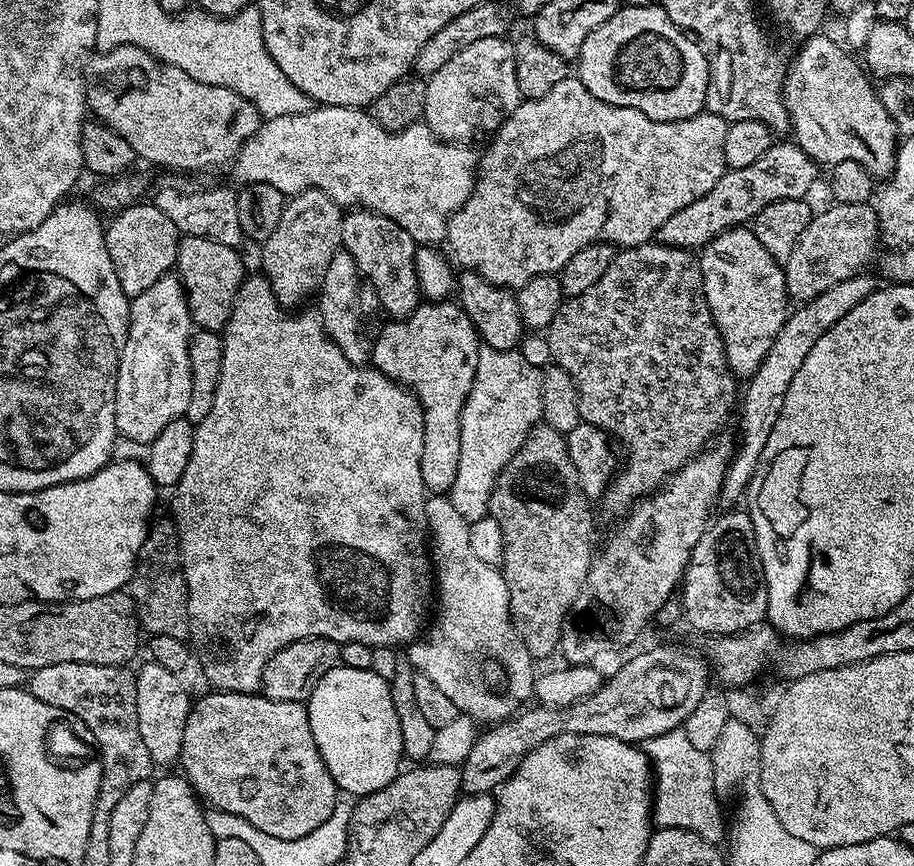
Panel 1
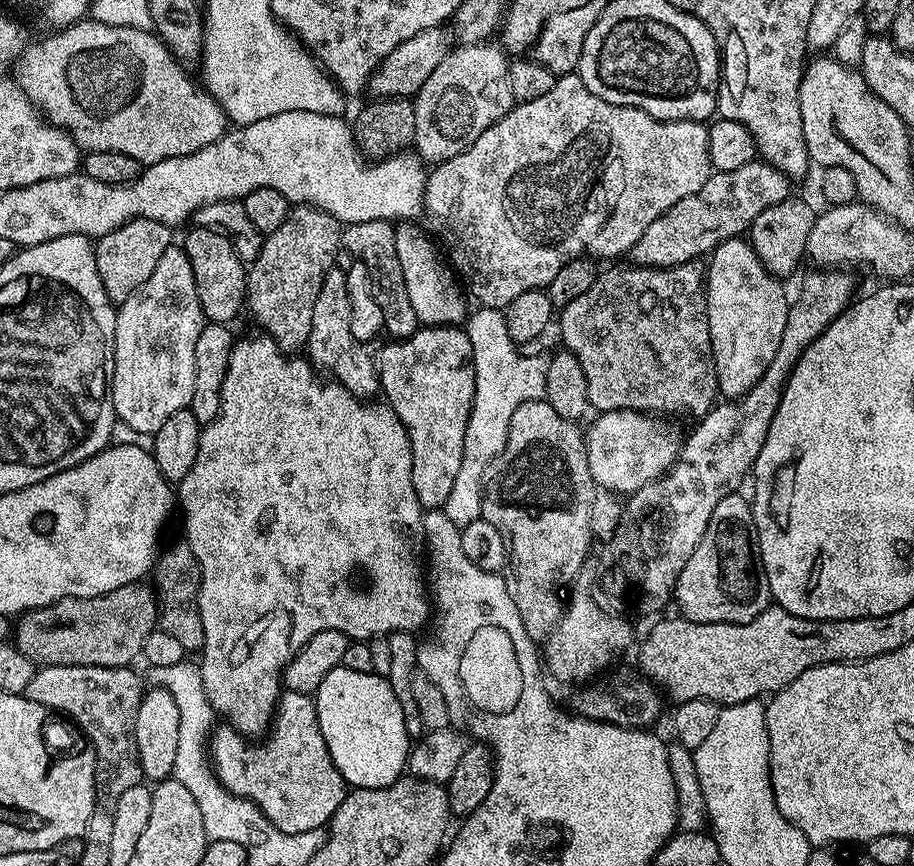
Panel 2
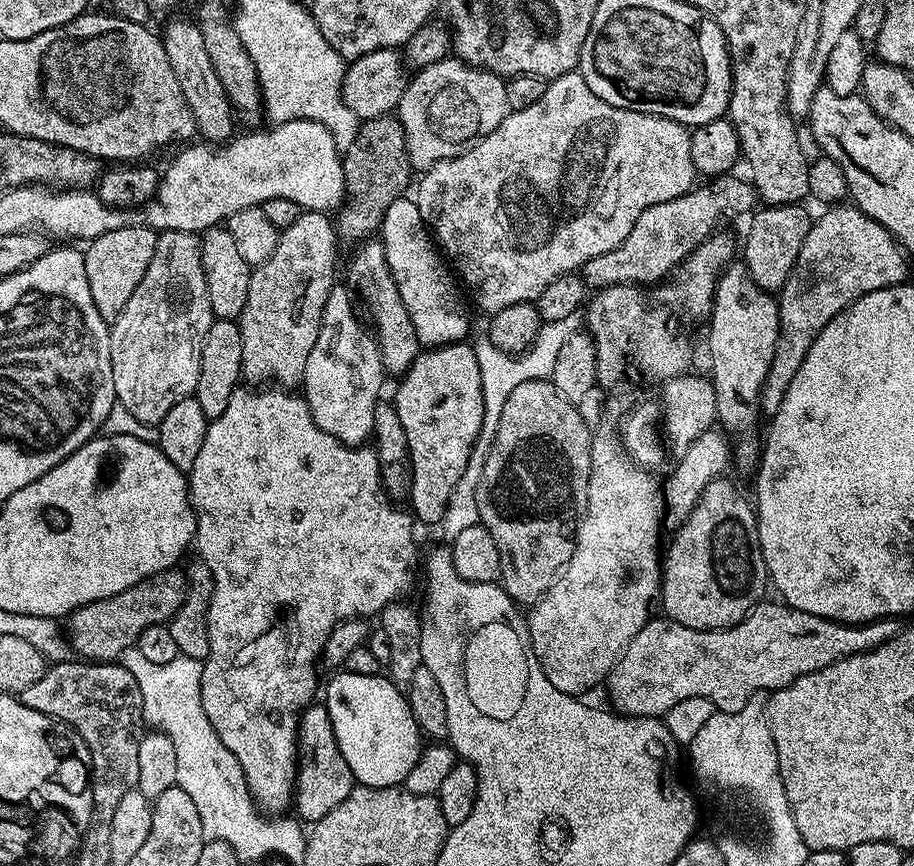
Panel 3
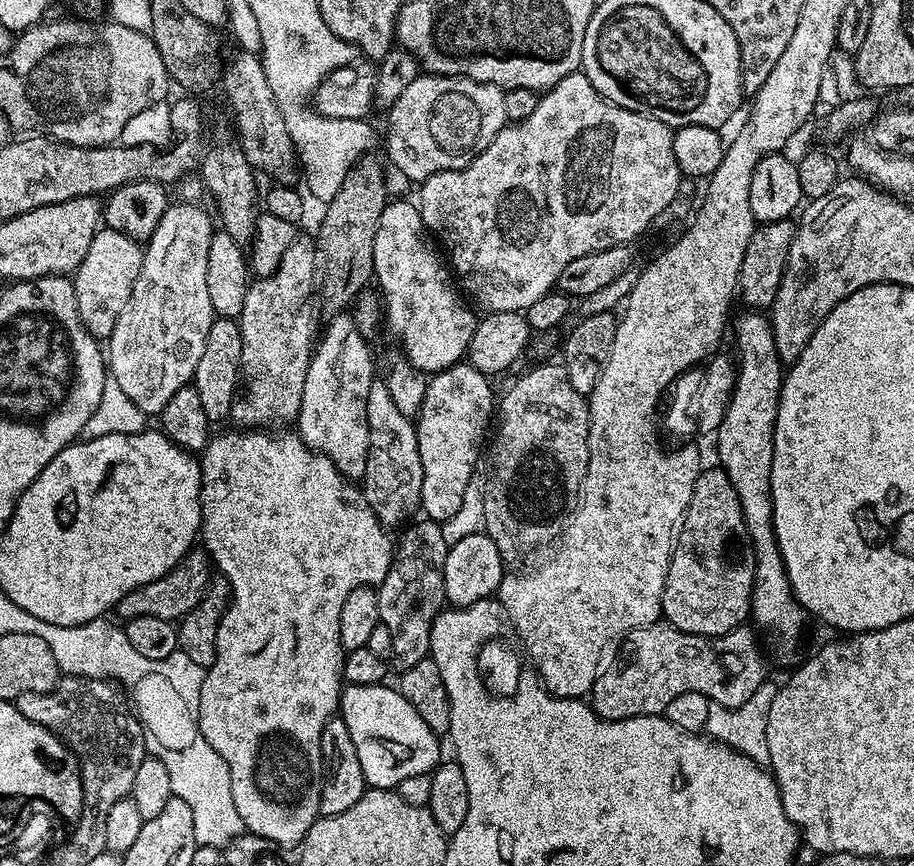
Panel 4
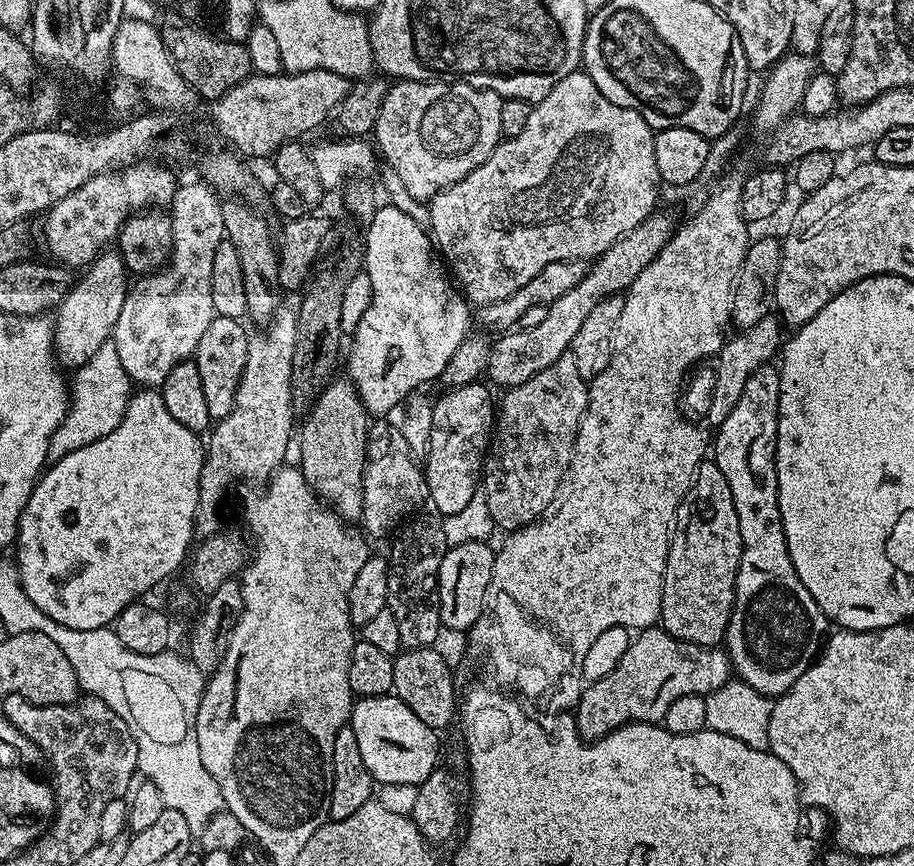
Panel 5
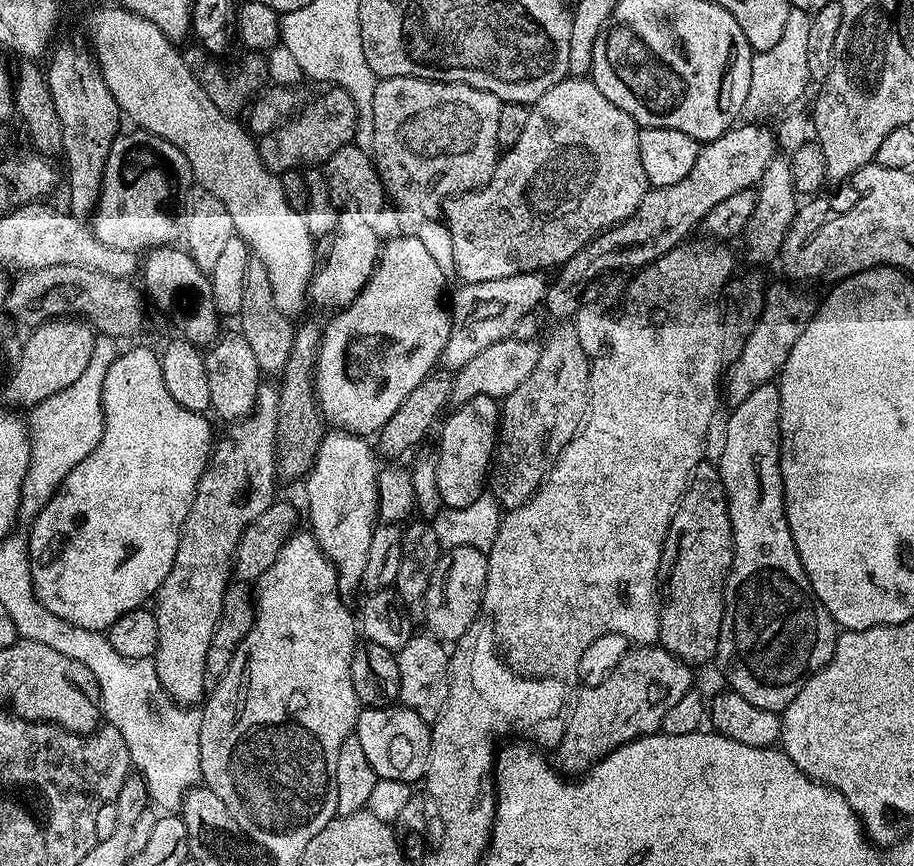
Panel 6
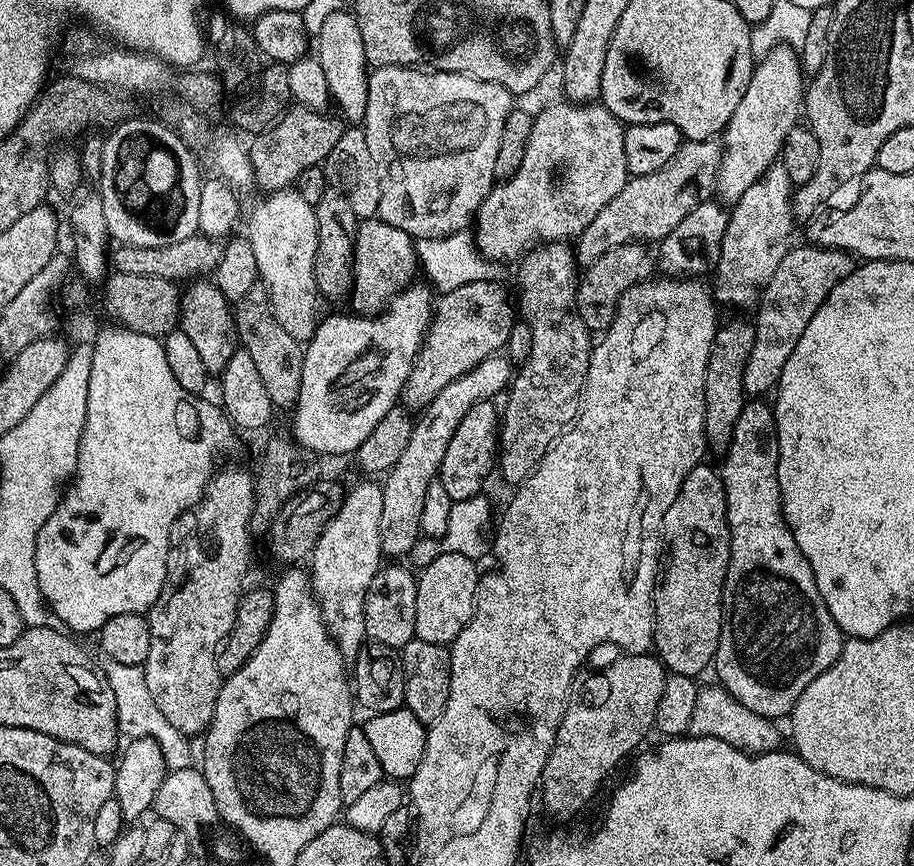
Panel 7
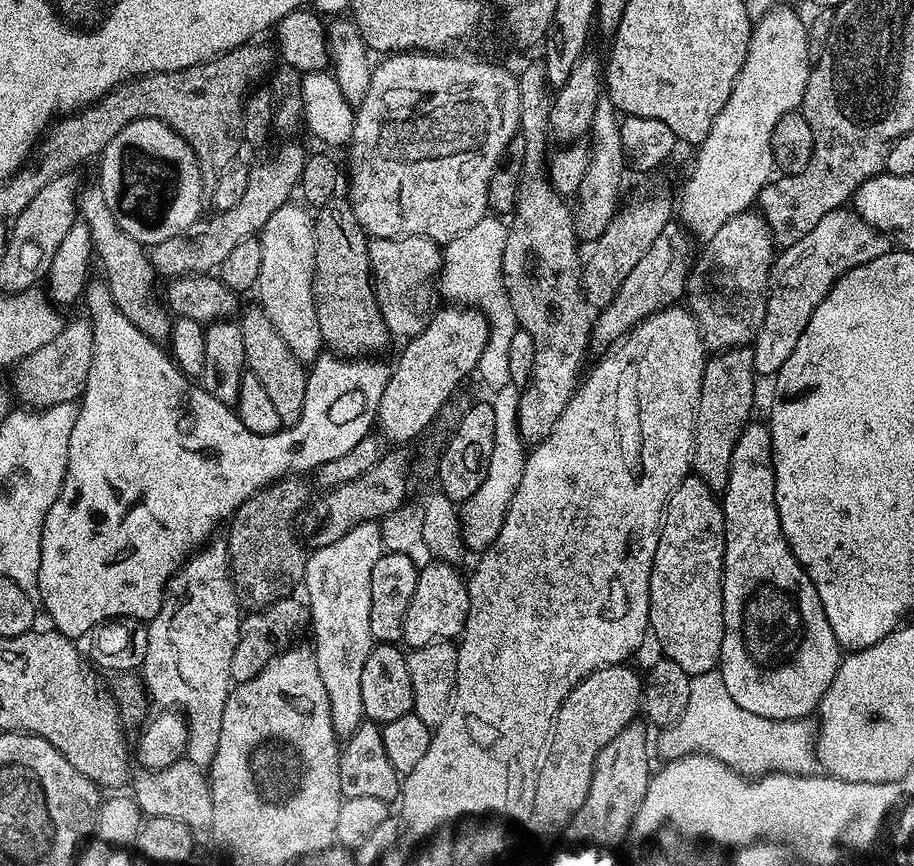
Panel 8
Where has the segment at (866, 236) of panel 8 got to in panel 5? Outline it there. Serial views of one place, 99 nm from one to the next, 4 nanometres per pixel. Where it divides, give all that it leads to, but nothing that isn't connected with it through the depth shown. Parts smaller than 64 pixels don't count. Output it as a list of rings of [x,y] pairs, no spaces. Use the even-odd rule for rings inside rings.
[[[769,314],[766,318],[762,318],[762,322],[754,322],[754,326],[737,331],[735,333],[737,336],[733,340],[732,337],[725,339],[723,348],[720,349],[714,360],[716,377],[712,380],[712,397],[708,400],[708,420],[712,423],[712,426],[719,426],[722,422],[726,422],[730,410],[734,410],[734,406],[738,406],[738,398],[742,398],[742,389],[746,387],[746,378],[750,378],[750,374],[754,374],[754,370],[758,370],[763,364],[777,359],[782,348],[780,328],[782,329],[782,321],[779,315]]]

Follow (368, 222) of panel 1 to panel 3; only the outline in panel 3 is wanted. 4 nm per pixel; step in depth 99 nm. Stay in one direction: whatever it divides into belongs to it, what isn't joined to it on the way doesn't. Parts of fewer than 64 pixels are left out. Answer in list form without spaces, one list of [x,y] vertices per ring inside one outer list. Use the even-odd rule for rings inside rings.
[[[369,238],[363,241],[355,252],[352,272],[360,283],[360,296],[368,303],[368,312],[372,315],[371,327],[374,329],[376,344],[382,354],[385,373],[389,377],[399,378],[408,371],[422,351],[418,330],[414,330],[410,310],[406,310],[402,294],[398,294],[398,282],[394,282],[394,274],[390,274],[390,262],[386,260],[383,243],[379,239]]]

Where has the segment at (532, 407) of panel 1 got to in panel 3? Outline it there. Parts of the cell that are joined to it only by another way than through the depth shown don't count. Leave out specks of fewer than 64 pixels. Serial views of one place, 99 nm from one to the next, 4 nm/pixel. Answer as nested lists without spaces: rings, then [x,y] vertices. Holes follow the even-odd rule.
[[[583,311],[570,314],[567,318],[561,318],[559,322],[541,323],[538,338],[527,352],[522,352],[518,356],[511,356],[498,350],[498,346],[494,346],[487,335],[480,334],[480,337],[474,340],[476,357],[478,358],[478,374],[482,374],[484,417],[482,418],[480,436],[470,454],[470,462],[466,462],[466,471],[462,473],[462,478],[458,478],[458,486],[454,486],[454,494],[450,494],[450,506],[446,506],[446,514],[442,521],[445,537],[457,536],[462,534],[462,530],[480,523],[478,498],[476,497],[478,482],[482,478],[482,466],[486,462],[486,454],[490,450],[492,439],[498,430],[498,420],[502,418],[502,406],[506,406],[506,398],[510,398],[510,393],[517,386],[522,386],[522,382],[549,379],[554,370],[554,362],[558,362],[558,350],[562,350],[562,345],[570,339],[570,334],[581,331],[585,324],[586,316]]]

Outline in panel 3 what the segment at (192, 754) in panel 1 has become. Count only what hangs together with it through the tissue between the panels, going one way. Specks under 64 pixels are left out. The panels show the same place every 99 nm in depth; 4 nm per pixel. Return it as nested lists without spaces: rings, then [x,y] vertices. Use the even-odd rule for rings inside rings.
[[[313,702],[300,715],[294,793],[294,812],[297,812],[295,815],[301,821],[308,820],[307,822],[326,818],[326,814],[330,814],[330,810],[334,810],[334,806],[338,806],[338,802],[344,801],[346,794],[350,794],[352,787],[352,771],[350,766],[346,766],[346,758],[342,758],[342,750],[338,750],[338,738],[334,738],[334,726],[330,726],[328,705]]]

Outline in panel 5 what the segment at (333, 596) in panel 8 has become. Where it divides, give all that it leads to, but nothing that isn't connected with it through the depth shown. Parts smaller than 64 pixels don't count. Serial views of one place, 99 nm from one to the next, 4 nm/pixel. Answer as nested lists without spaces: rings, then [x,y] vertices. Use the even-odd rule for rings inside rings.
[[[347,378],[333,379],[321,388],[316,403],[307,409],[308,417],[298,428],[300,461],[298,467],[306,482],[327,507],[345,522],[356,522],[363,514],[363,474],[368,446],[370,413],[364,409],[356,385]]]

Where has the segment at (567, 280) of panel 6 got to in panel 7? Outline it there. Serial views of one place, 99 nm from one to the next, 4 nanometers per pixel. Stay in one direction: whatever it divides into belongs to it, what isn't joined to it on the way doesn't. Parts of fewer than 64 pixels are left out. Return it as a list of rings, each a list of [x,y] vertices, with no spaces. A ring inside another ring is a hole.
[[[719,139],[684,140],[678,154],[654,174],[632,176],[622,190],[594,214],[594,222],[586,226],[574,240],[577,265],[587,266],[599,256],[623,244],[659,242],[694,210],[715,193],[716,175],[720,169],[722,144]]]

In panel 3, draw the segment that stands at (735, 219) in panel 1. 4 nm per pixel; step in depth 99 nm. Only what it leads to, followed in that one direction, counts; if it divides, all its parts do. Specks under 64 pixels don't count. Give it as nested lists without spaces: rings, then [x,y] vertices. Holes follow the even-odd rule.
[[[736,174],[715,177],[709,188],[693,187],[691,192],[682,194],[678,198],[670,198],[670,202],[658,202],[650,206],[650,210],[642,210],[638,222],[634,222],[630,234],[618,242],[614,250],[606,250],[606,254],[598,254],[598,258],[590,258],[582,269],[584,283],[589,289],[599,290],[618,286],[619,284],[635,284],[637,286],[652,286],[655,280],[660,280],[664,275],[680,267],[680,263],[695,250],[702,242],[706,242],[717,231],[716,228],[723,220],[731,216],[740,216],[743,212],[753,211],[752,203],[757,203],[758,197],[755,188],[747,179],[739,180]]]

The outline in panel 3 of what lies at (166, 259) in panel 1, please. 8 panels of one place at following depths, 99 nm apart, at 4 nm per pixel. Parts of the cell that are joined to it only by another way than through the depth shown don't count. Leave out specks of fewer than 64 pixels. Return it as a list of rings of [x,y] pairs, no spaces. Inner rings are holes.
[[[139,224],[126,226],[122,230],[110,230],[110,234],[102,234],[87,241],[83,249],[86,282],[90,282],[90,295],[94,297],[94,306],[98,306],[98,314],[102,314],[104,320],[116,320],[126,307],[126,302],[130,302],[130,294],[138,290],[138,282],[142,282],[142,274],[146,274],[150,258],[154,258],[157,235],[155,228]]]

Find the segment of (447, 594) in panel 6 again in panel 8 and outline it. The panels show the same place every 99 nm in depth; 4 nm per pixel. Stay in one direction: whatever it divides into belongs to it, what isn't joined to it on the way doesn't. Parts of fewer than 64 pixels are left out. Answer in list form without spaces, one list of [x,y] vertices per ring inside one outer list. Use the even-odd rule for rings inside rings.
[[[433,562],[417,571],[414,598],[410,598],[400,631],[403,643],[408,643],[409,649],[421,648],[435,640],[455,641],[464,631],[468,617],[468,586],[465,577],[460,577],[460,570],[451,564]]]

